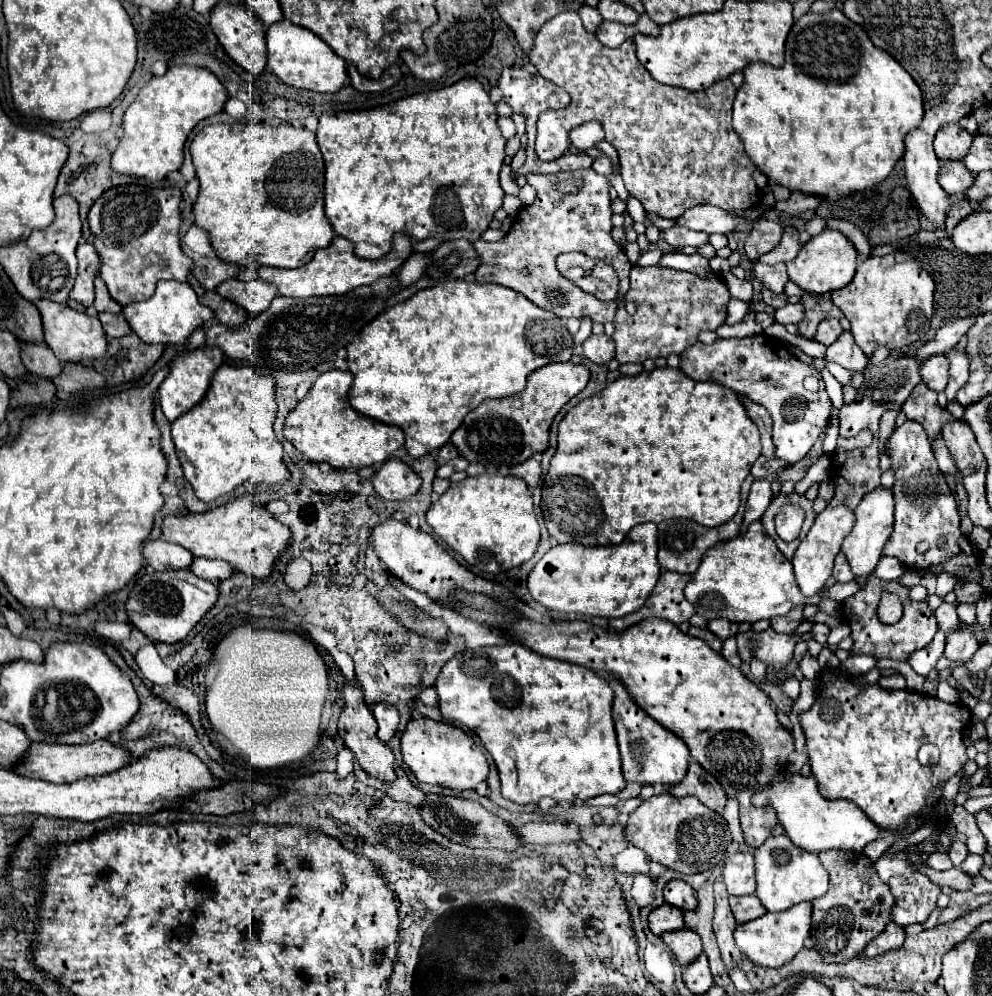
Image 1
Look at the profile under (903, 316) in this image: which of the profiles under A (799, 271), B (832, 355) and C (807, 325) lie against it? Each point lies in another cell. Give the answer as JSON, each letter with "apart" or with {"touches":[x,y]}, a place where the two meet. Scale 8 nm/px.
{"A":{"touches":[851,280]},"B":{"touches":[857,344]},"C":{"touches":[835,304]}}

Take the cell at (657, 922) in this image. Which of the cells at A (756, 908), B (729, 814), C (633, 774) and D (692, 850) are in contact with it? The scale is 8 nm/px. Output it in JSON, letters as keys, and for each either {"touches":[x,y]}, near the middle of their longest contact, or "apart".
{"A":"apart","B":"apart","C":"apart","D":"apart"}

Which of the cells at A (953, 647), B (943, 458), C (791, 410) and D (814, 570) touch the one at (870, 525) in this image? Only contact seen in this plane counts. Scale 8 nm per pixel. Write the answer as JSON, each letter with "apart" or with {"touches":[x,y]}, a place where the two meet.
{"A":"apart","B":"apart","C":"apart","D":{"touches":[849,532]}}

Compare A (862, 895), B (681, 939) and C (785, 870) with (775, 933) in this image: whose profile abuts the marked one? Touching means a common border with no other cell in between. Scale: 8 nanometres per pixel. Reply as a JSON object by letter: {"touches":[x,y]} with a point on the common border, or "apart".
{"A":{"touches":[811,918]},"B":"apart","C":{"touches":[788,907]}}

